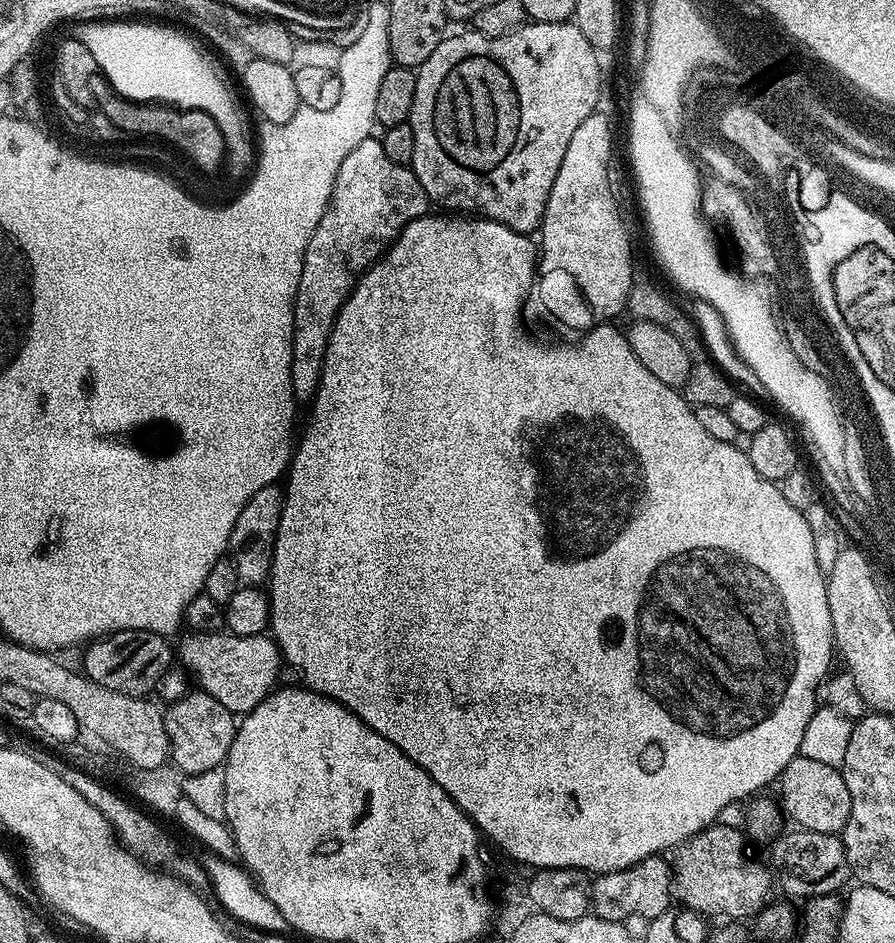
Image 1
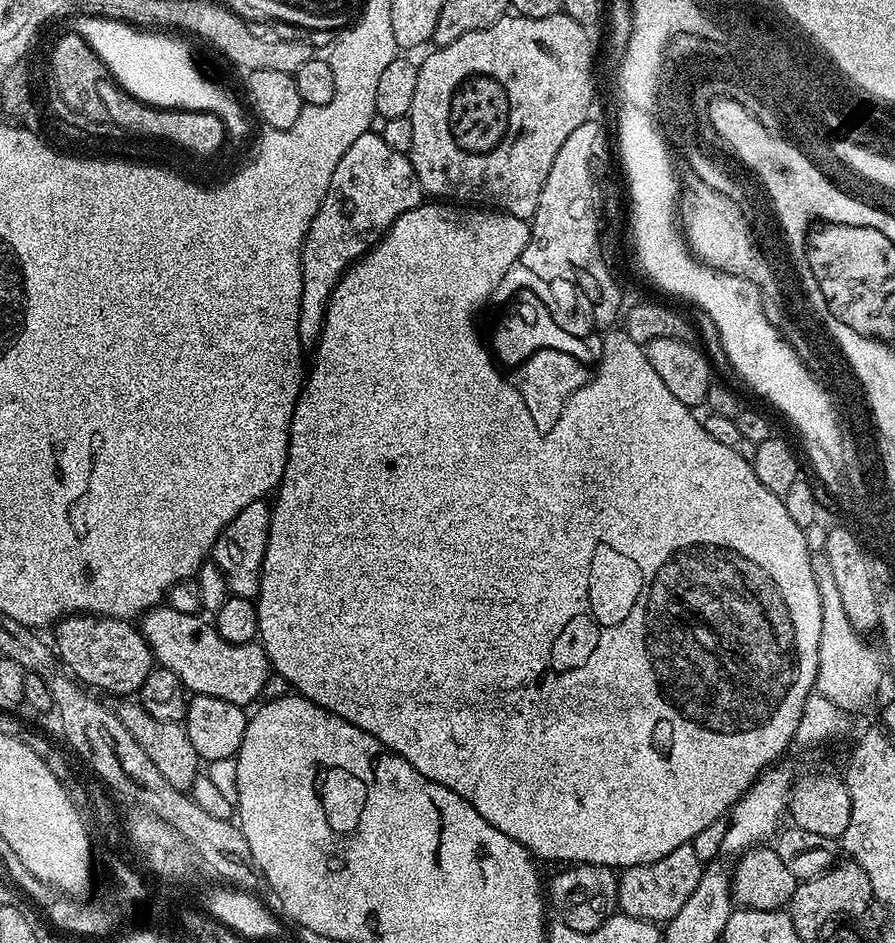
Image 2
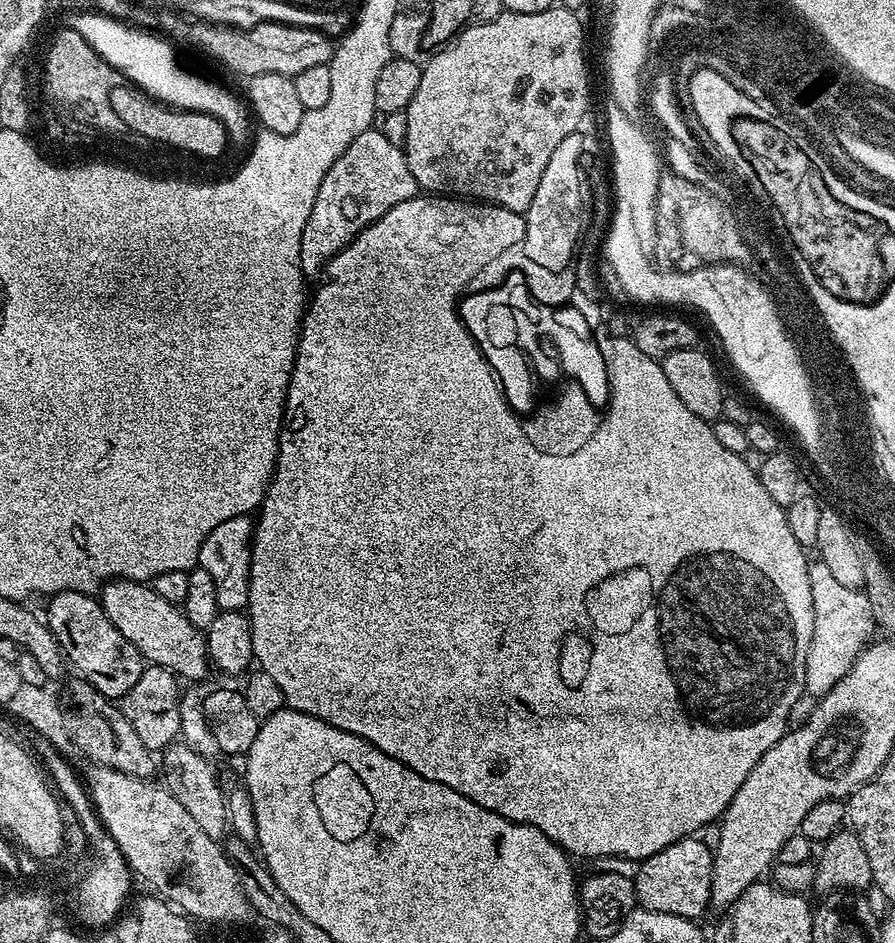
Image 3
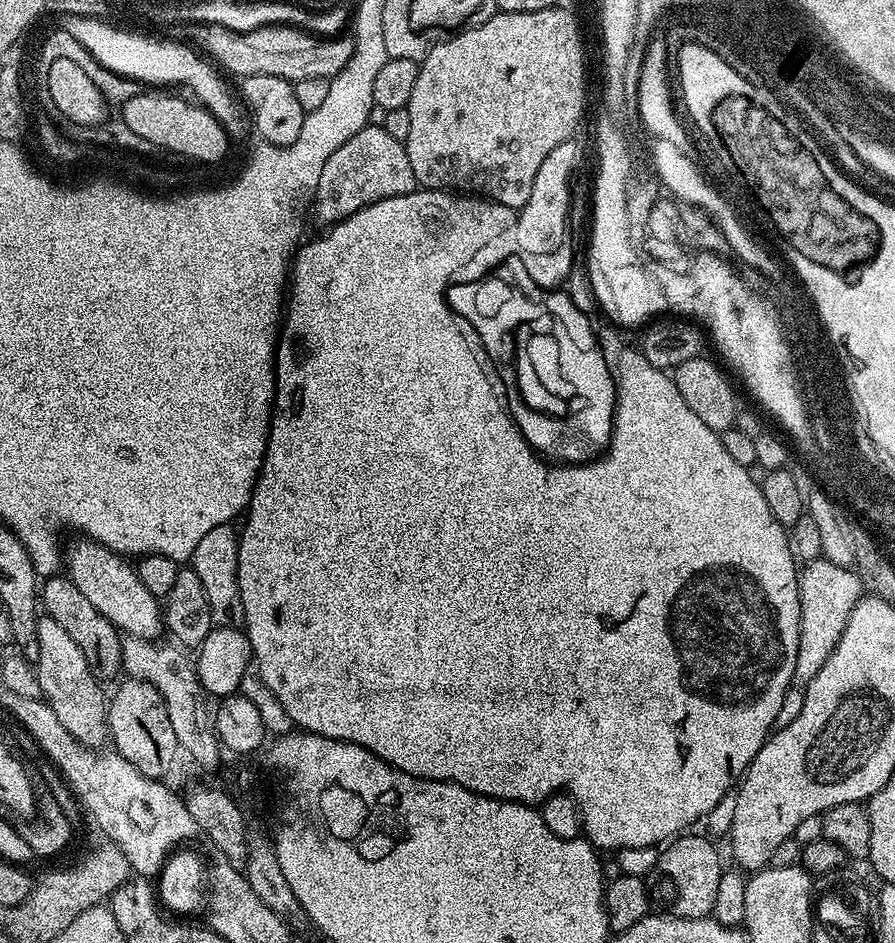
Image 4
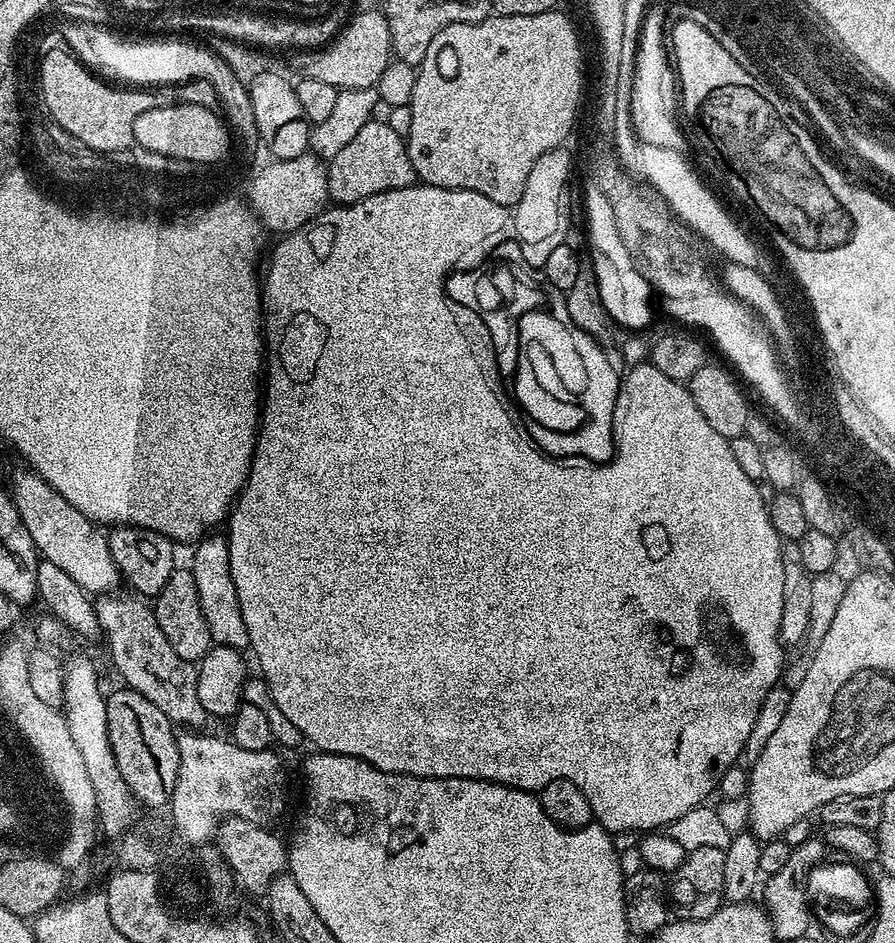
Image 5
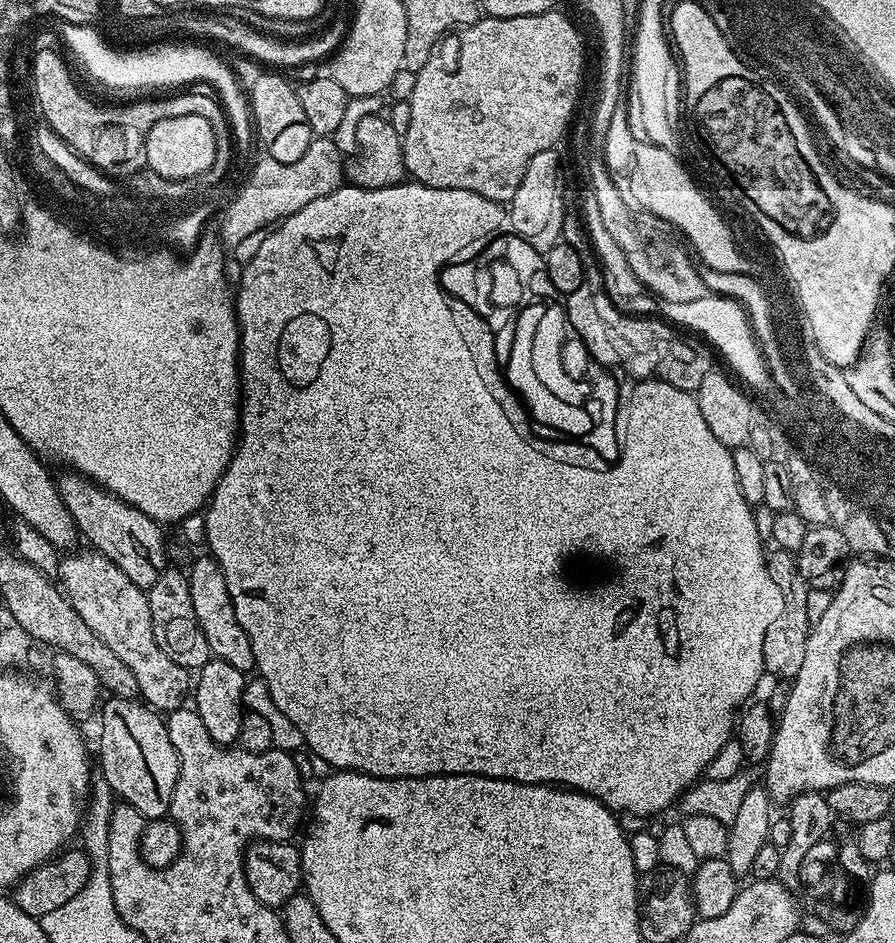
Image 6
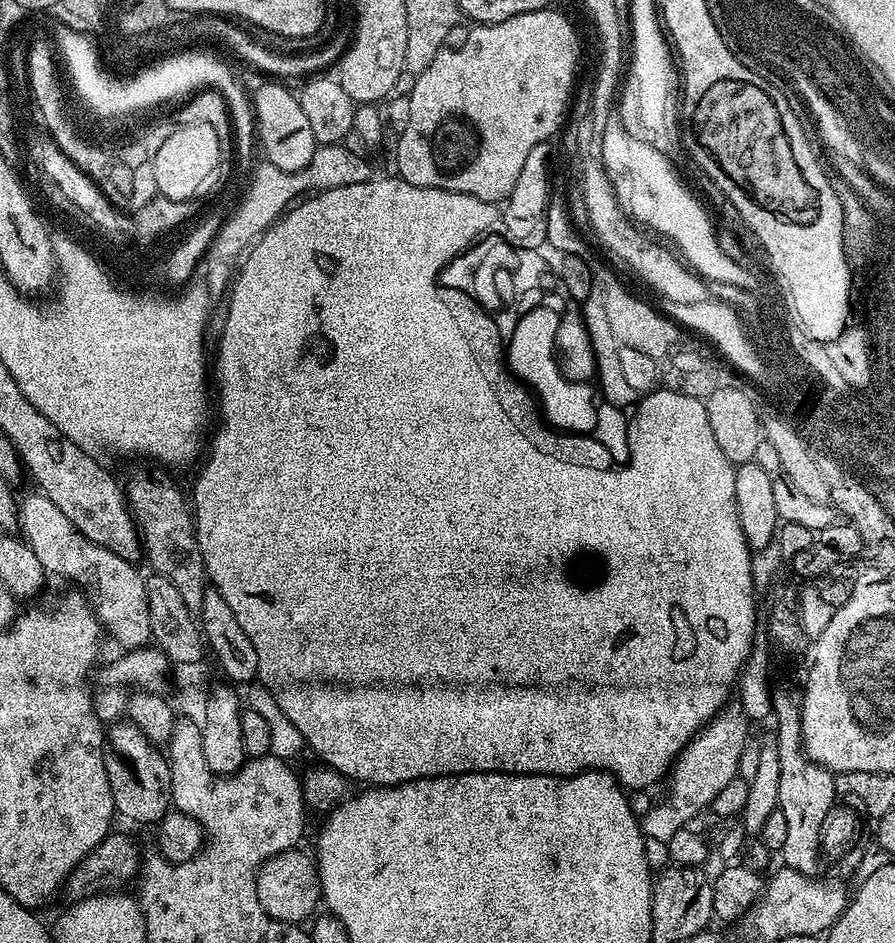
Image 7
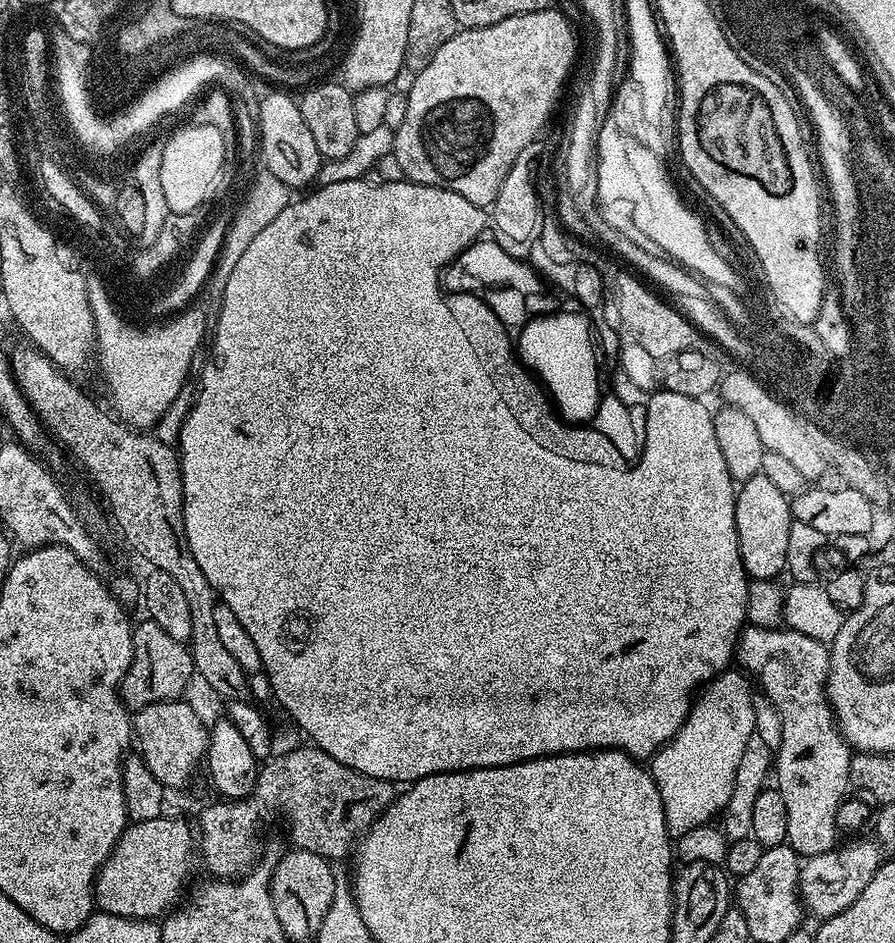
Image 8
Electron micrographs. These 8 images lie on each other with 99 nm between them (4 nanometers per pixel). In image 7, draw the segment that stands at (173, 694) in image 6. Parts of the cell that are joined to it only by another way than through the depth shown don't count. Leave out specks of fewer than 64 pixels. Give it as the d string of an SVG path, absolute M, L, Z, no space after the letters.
M42 494L28 496L19 501L20 505L20 526L19 531L22 538L34 550L38 562L42 562L45 573L61 576L69 580L69 585L75 586L88 598L92 611L96 613L103 631L108 632L121 644L121 649L131 650L133 648L149 647L152 640L150 630L150 606L146 606L145 577L140 576L136 569L137 565L126 558L118 558L110 550L90 542L86 534L82 534Z

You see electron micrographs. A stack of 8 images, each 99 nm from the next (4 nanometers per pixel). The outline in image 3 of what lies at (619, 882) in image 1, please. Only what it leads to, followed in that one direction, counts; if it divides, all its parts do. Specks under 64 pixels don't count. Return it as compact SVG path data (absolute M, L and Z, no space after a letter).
M695 835L683 836L678 842L658 850L650 858L639 861L634 883L636 902L639 907L658 914L674 914L687 920L696 920L704 911L709 911L712 900L713 849Z

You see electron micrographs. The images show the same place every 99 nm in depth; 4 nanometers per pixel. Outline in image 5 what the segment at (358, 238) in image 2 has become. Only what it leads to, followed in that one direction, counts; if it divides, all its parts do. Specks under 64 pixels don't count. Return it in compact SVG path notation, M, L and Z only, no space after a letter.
M373 118L354 134L354 138L332 160L328 166L328 194L337 205L356 204L359 200L370 198L399 188L411 188L418 177L408 157L405 137L392 131L383 119Z

